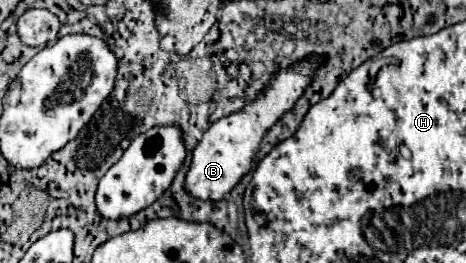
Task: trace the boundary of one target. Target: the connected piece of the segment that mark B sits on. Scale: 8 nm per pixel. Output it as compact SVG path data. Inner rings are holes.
M312 57L292 65L290 69L276 73L270 87L262 91L256 101L246 105L240 113L234 113L230 117L212 123L192 153L192 163L186 173L184 189L200 201L226 199L230 191L238 185L238 181L252 169L252 159L266 131L282 117L282 113L286 113L296 103L304 87L310 83L310 73L314 71L314 67L318 67L318 63L320 57Z

